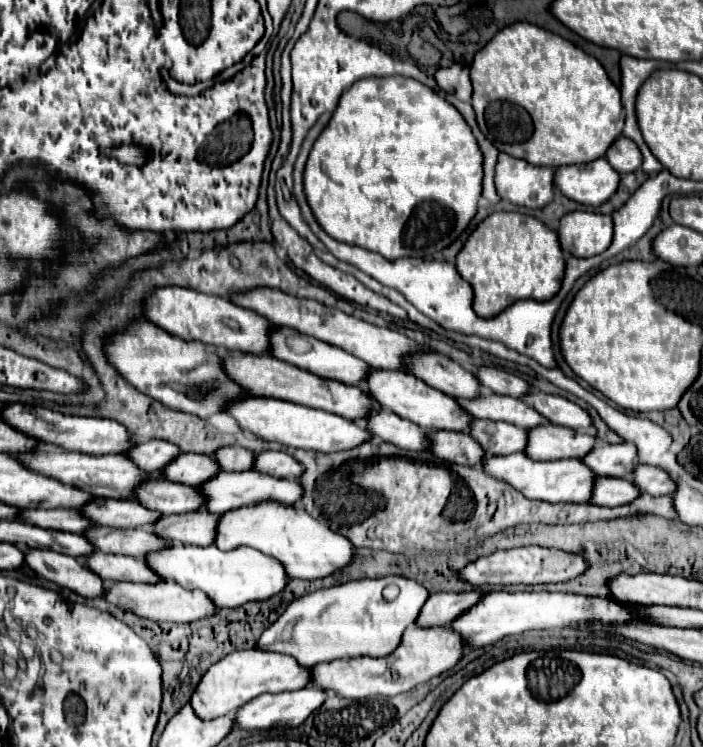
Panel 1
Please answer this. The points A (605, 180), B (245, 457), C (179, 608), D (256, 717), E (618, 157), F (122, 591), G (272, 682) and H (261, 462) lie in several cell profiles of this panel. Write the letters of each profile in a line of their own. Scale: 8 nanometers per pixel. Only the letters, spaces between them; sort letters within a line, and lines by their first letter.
A
B
C F
D
E
G
H

